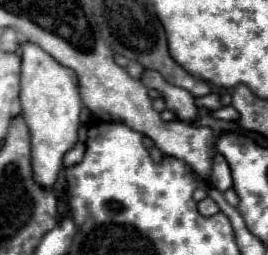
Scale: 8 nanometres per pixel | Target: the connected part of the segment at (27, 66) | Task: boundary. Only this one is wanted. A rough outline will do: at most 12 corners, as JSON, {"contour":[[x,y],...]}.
{"contour":[[23,44],[33,178],[51,190],[77,144],[77,74]]}

